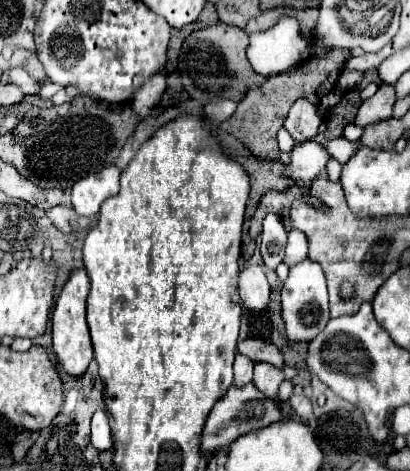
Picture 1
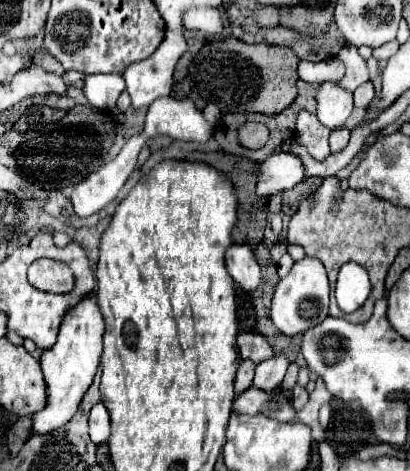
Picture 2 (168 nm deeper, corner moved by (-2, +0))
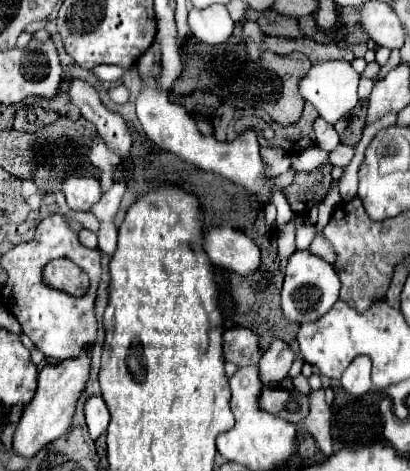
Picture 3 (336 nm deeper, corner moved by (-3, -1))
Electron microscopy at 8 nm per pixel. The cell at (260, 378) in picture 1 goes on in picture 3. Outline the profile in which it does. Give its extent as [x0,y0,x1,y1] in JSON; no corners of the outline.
[258,341,296,385]

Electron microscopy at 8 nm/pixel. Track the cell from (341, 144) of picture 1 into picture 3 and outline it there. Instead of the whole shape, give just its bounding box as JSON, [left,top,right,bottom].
[314,117,340,151]

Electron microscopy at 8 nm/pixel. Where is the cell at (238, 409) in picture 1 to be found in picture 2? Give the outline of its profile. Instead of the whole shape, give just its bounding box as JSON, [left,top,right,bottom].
[233,386,295,422]

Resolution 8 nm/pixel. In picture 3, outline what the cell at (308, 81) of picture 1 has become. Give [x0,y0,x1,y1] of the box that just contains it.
[270,103,318,155]

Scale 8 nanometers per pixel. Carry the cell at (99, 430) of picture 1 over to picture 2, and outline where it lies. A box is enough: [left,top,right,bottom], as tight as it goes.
[89,402,111,444]

